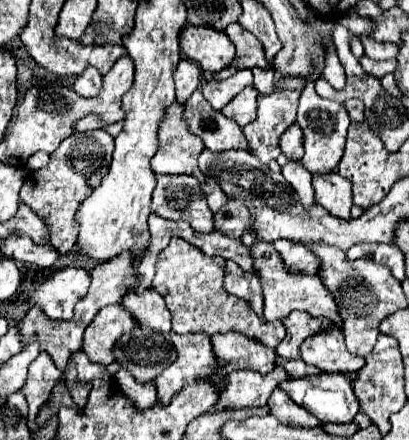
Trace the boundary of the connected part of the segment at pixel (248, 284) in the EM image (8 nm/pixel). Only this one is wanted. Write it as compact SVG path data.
M228 261L224 287L228 293L248 301L250 307L254 309L254 313L258 313L258 317L264 321L264 317L262 317L262 287L260 287L258 277L254 277L254 273L248 273L248 271L240 269L238 265L234 265L234 261Z

